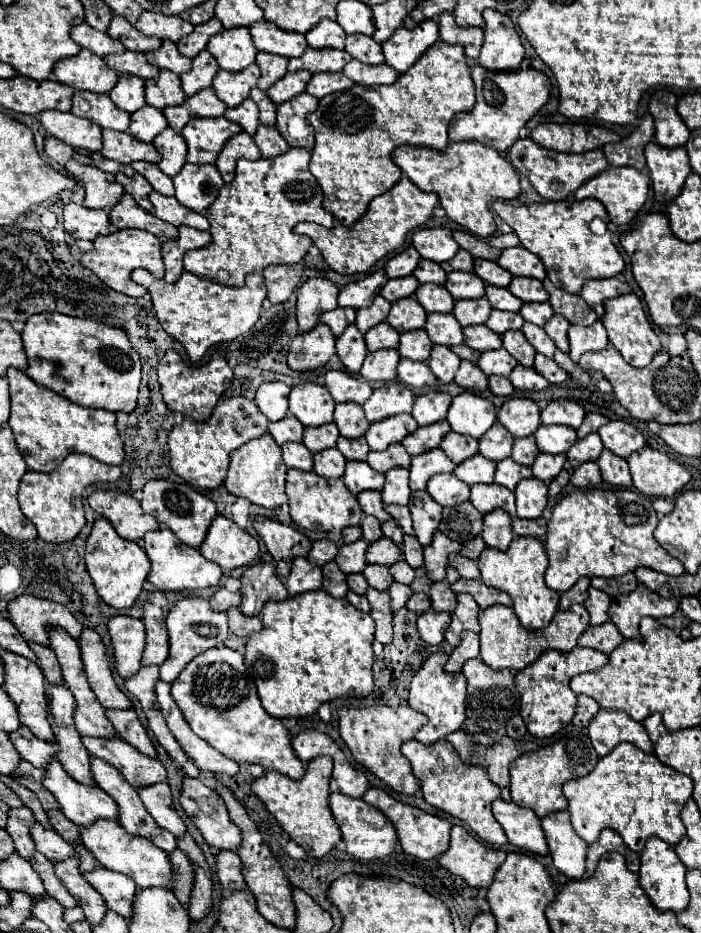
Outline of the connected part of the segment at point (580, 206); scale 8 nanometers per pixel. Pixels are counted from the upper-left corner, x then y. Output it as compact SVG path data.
M585 199L585 201L545 201L545 203L531 203L531 205L511 205L507 201L495 201L493 211L507 223L511 229L517 233L521 245L529 249L531 253L539 255L547 269L547 277L561 287L563 291L569 293L579 293L585 281L589 279L607 279L607 277L617 277L625 269L625 261L617 247L611 241L611 233L605 233L603 237L597 237L589 231L589 221L599 217L599 219L609 219L605 205L599 199Z

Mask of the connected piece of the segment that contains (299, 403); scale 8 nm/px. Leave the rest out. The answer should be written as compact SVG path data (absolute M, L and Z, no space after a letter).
M301 383L291 389L289 395L289 411L305 425L317 427L333 421L335 401L331 393L317 383Z

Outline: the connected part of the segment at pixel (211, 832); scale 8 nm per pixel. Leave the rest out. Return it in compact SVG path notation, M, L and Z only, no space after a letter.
M185 777L181 805L203 833L207 845L219 851L235 851L241 845L241 829L229 819L229 811L217 791L205 787L197 779Z

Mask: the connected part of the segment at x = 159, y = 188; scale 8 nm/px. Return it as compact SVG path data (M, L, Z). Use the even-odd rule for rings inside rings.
M135 161L135 163L131 163L131 167L133 167L137 173L141 173L141 175L153 185L153 189L155 189L157 193L161 193L161 195L173 195L173 193L175 193L173 183L171 183L171 177L167 177L157 165L145 163L145 161Z

